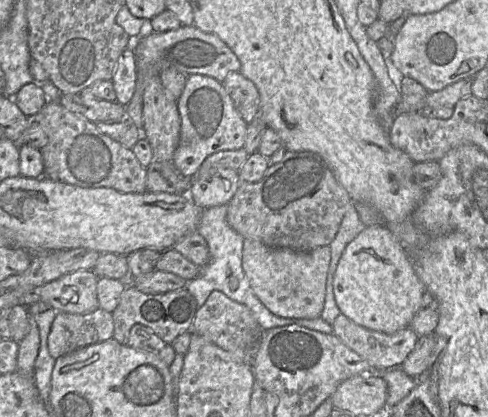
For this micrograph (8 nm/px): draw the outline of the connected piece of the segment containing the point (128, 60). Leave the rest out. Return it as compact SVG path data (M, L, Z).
M126 48L119 56L114 75L111 79L119 104L127 106L136 89L136 64L134 51Z

